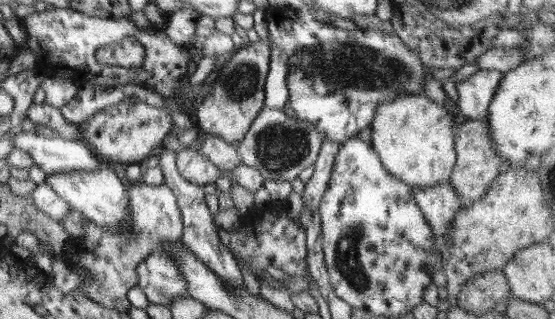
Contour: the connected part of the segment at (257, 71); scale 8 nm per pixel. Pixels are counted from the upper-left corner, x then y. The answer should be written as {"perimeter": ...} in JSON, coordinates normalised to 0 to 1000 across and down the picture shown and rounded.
{"perimeter":[[[479,113],[450,132],[402,182],[387,226],[382,285],[353,345],[355,395],[366,423],[389,423],[423,455],[441,429],[458,373],[477,332],[477,251],[485,226],[486,144]]]}

